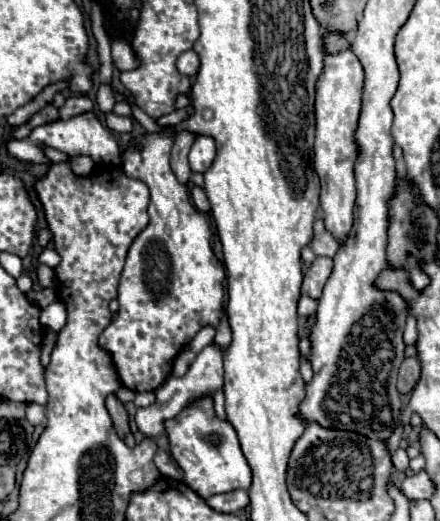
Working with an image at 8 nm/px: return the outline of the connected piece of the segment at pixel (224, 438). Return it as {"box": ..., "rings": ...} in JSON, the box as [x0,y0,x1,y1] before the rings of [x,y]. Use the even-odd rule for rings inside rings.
{"box":[166,399,252,499],"rings":[[[200,399],[180,411],[174,419],[166,421],[166,431],[170,439],[170,451],[180,469],[184,471],[184,481],[202,499],[216,495],[216,489],[248,489],[252,483],[250,467],[240,451],[236,431],[228,421],[218,421],[214,415],[212,399]]]}

